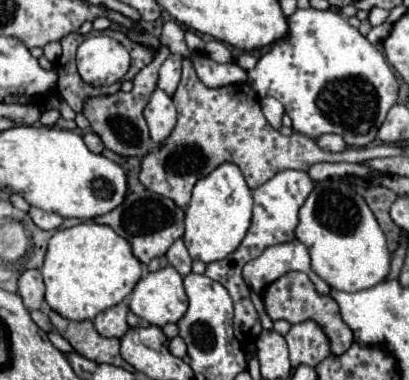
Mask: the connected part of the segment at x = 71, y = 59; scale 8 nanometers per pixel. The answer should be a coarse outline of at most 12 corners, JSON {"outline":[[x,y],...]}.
{"outline":[[78,34],[60,41],[63,55],[53,65],[59,95],[75,113],[87,99],[113,95],[121,82],[91,87],[81,81],[75,54]]}

